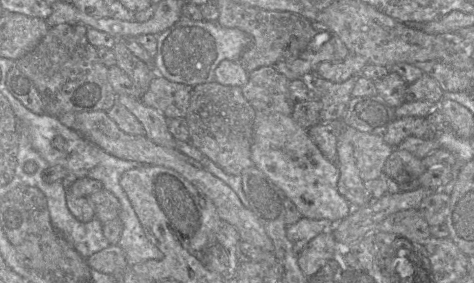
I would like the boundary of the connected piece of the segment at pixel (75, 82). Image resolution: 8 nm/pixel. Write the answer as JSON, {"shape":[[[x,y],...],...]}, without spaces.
{"shape":[[[67,23],[50,27],[47,34],[29,53],[16,60],[17,68],[37,88],[45,113],[58,117],[68,112],[108,111],[118,95],[108,80],[108,67],[100,60],[97,48]]]}

